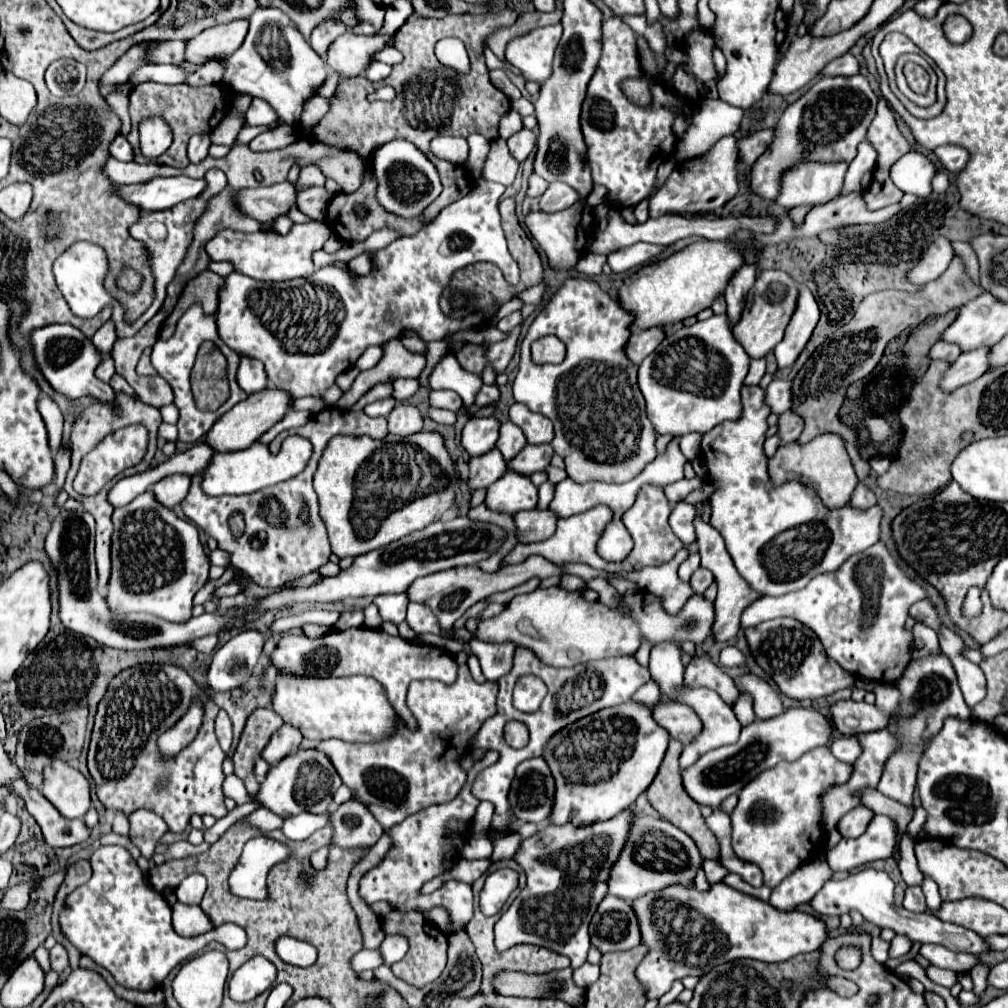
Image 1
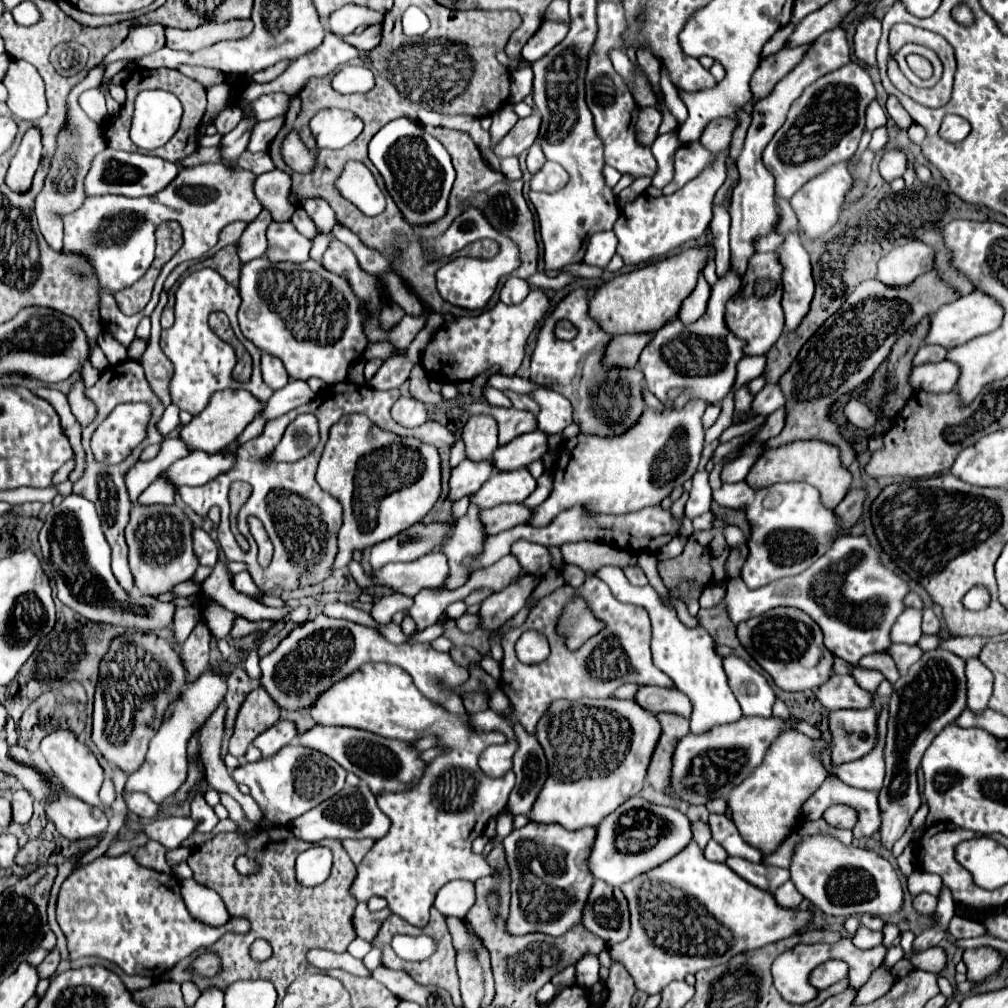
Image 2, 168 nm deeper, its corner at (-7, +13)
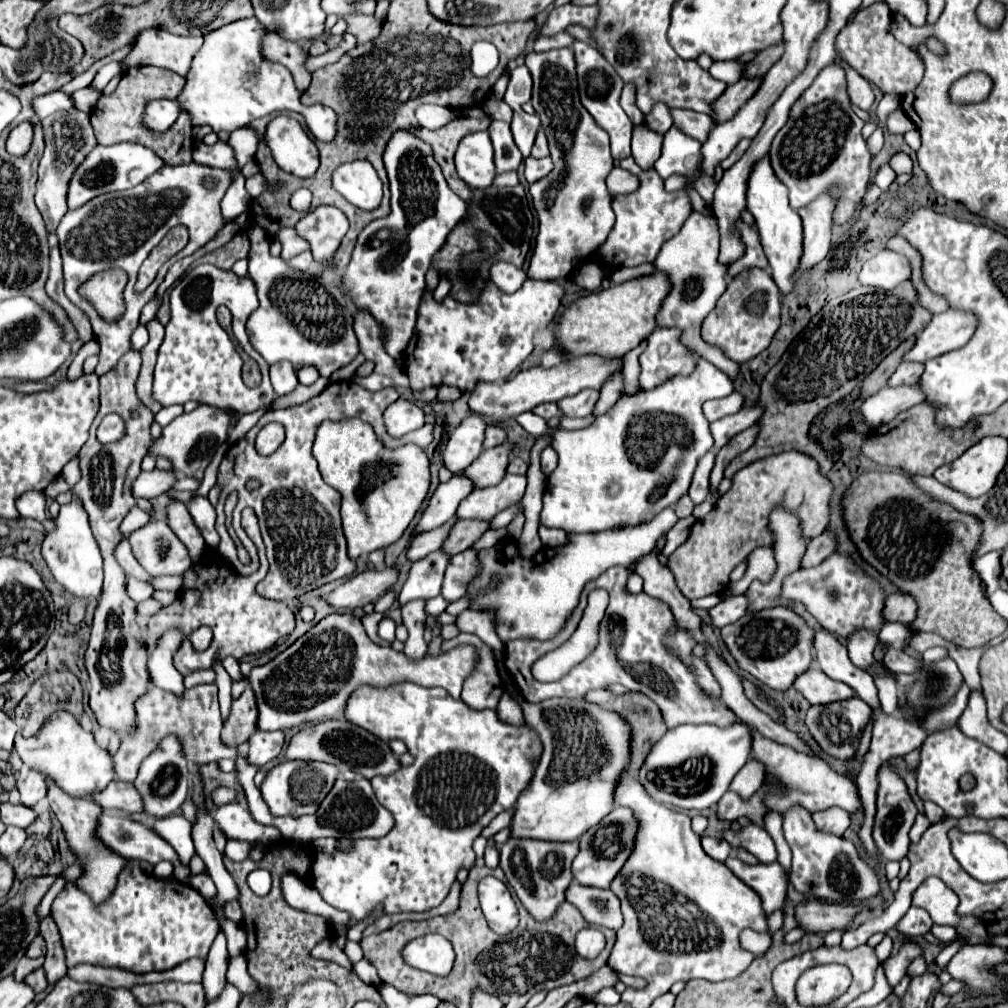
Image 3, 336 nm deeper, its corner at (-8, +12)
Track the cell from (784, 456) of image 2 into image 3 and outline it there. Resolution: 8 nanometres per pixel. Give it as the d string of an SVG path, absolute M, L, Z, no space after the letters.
M781 452L745 466L733 476L731 488L717 500L715 508L693 524L689 542L669 556L669 568L685 598L721 594L727 588L731 570L755 548L773 548L769 514L775 506L789 508L801 520L805 538L823 534L829 524L829 498L833 484L819 472L817 462L803 452Z

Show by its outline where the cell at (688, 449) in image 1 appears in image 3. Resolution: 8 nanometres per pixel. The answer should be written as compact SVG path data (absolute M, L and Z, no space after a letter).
M729 394L727 398L721 398L721 400L709 400L705 402L703 406L703 414L709 422L715 422L719 418L725 418L729 414L735 414L741 410L741 404L743 404L743 396L741 394Z

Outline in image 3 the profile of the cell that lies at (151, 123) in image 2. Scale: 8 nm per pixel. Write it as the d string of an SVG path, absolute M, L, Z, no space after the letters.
M253 16L231 22L207 34L201 50L191 62L191 68L187 72L187 84L177 96L177 100L151 100L145 110L145 124L151 130L165 132L185 110L191 116L193 126L207 124L217 134L221 130L233 132L237 128L243 128L245 124L271 112L293 110L307 118L307 127L317 140L333 140L337 114L321 104L303 106L299 102L299 90L293 84L291 72L283 64L271 62L261 54L261 42L267 32L269 30L261 26L261 22Z

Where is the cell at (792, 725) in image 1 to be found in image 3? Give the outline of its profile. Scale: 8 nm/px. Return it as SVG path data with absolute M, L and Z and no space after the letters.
M699 724L699 726L677 726L669 730L657 746L647 754L645 766L639 770L639 782L645 786L649 796L653 796L657 802L667 802L677 808L709 808L711 804L717 804L719 798L729 790L729 784L733 776L743 768L743 764L751 756L751 732L747 724L733 724L727 728L719 728L713 724Z

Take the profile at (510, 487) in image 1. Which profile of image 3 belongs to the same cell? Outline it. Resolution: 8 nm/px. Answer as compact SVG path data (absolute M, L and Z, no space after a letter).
M505 474L497 486L473 490L467 498L463 498L455 516L459 520L491 520L501 510L519 502L525 494L525 486L525 476Z

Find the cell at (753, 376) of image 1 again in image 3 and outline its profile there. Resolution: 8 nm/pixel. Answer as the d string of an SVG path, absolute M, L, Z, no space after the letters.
M693 210L693 214L685 220L685 226L661 248L661 254L657 254L655 268L667 276L671 282L671 290L665 296L659 312L657 312L657 326L661 328L679 328L681 330L681 344L689 350L701 354L709 362L713 362L717 368L721 368L729 378L737 376L739 364L731 362L719 348L713 348L699 338L699 322L715 308L717 298L723 294L727 280L727 266L717 264L719 258L719 226L717 218L713 214L703 214Z

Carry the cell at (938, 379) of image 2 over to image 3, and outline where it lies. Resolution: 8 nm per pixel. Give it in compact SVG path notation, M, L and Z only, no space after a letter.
M917 384L911 386L899 386L899 388L885 388L877 394L869 396L861 404L861 414L865 422L871 428L877 428L881 424L891 422L899 412L909 410L911 406L923 402L923 392L917 388Z

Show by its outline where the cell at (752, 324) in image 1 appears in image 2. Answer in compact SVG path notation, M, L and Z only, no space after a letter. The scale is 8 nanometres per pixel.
M756 253L750 263L748 271L742 279L742 289L740 293L728 301L726 307L726 325L728 329L744 339L748 345L744 349L746 355L764 355L772 349L772 345L778 341L784 329L784 311L782 311L782 269L784 265L780 263L776 253Z

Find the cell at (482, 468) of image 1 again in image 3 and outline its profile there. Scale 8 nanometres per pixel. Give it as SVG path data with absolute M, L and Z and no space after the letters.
M455 474L449 482L439 484L433 492L427 508L421 514L421 520L413 528L413 534L423 534L427 530L433 530L437 526L443 526L455 516L455 510L459 502L473 490L471 480L467 480L463 474Z

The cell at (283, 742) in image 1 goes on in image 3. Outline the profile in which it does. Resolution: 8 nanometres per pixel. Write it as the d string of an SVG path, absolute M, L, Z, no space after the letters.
M255 732L249 738L249 754L247 754L247 762L251 766L265 766L269 764L273 758L277 758L283 750L285 744L285 736L283 732Z

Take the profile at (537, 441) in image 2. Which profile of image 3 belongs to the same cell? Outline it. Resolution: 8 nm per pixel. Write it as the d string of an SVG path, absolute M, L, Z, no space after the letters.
M501 444L497 448L485 450L465 472L463 476L473 482L473 488L487 488L495 486L497 482L503 480L505 468L509 464L509 454L511 454L511 444Z

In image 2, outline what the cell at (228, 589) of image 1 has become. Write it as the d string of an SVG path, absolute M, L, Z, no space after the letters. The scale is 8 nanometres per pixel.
M192 580L178 584L172 592L179 597L187 597L192 594L197 594L201 590L202 583L196 583Z

